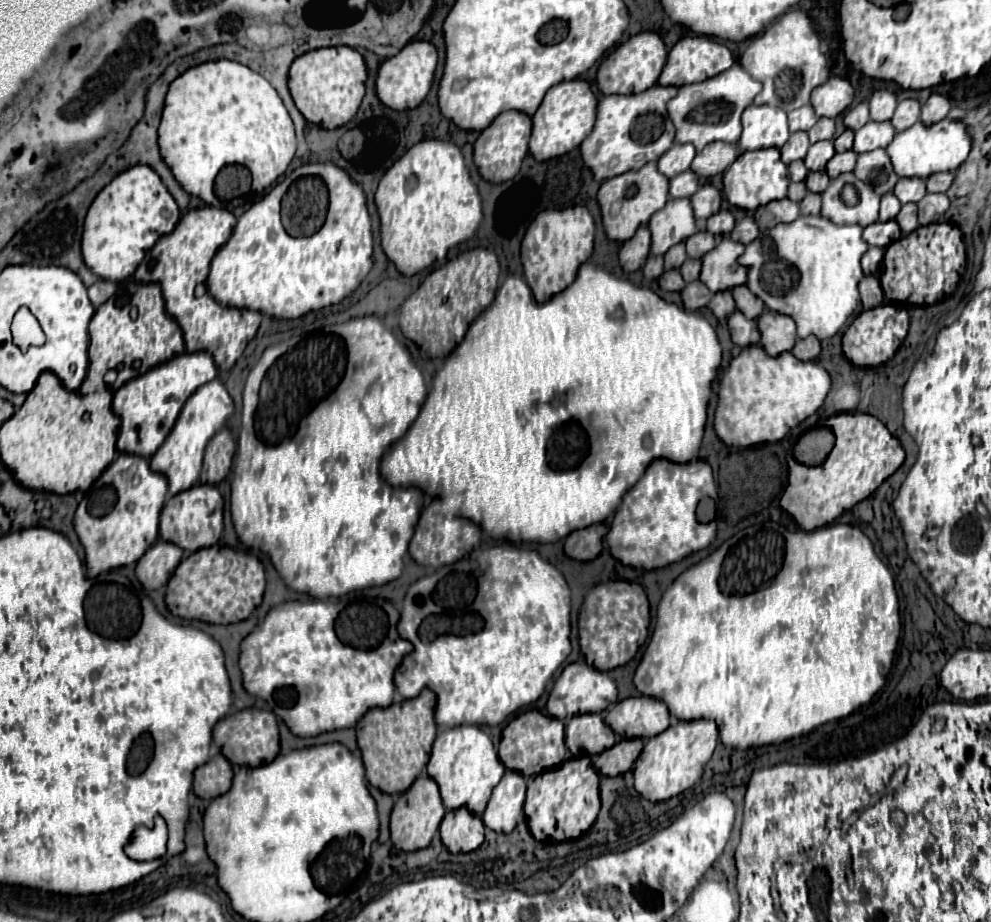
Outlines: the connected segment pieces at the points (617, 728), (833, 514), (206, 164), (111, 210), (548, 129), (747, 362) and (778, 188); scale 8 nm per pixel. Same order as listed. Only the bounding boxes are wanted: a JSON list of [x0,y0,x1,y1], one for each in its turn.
[[604,697,670,739],[780,413,904,531],[158,59,296,207],[82,165,180,281],[530,79,596,161],[714,345,830,447],[724,147,788,209]]

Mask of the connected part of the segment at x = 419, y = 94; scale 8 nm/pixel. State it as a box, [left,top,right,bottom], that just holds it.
[376,41,438,111]

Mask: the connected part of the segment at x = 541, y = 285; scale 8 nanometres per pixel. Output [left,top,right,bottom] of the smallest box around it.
[521,205,594,303]

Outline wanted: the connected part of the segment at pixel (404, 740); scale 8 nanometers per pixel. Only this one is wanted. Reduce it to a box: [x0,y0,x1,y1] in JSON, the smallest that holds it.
[358,689,436,793]

